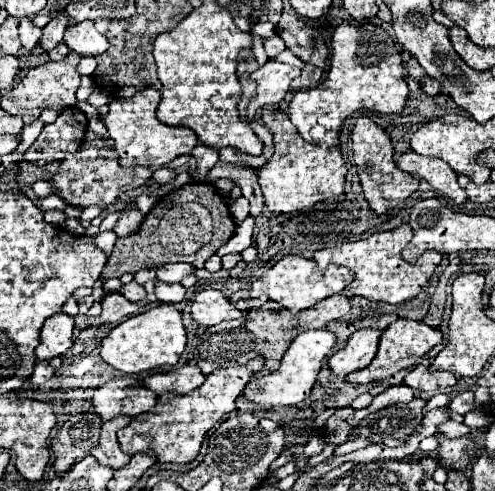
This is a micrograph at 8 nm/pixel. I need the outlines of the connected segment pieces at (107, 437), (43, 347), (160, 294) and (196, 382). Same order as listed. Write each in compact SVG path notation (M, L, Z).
M115 416L115 420L109 420L101 426L101 438L99 438L99 446L91 450L91 454L97 458L99 464L107 464L111 468L121 468L129 462L131 456L127 456L117 442L115 432L123 426L127 426L131 422L129 416Z
M63 312L45 320L41 328L41 342L35 348L39 360L51 360L63 356L73 346L73 316Z
M161 280L155 282L155 296L159 302L167 302L167 304L181 302L181 300L185 300L185 292L187 290L181 284L167 284Z
M185 364L171 372L155 372L143 378L143 386L151 388L155 394L163 392L179 392L187 394L199 388L205 382L205 376L199 372L197 364Z

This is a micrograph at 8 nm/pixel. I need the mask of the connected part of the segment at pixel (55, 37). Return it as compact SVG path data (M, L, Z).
M55 12L55 18L49 20L49 24L43 28L43 36L41 36L41 48L45 52L53 50L61 40L63 40L63 32L69 24L69 18L67 14L63 12Z

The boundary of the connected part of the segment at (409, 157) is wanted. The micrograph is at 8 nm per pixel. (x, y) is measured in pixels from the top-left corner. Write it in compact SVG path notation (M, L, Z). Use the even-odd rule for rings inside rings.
M409 150L409 152L401 154L401 158L397 160L397 166L403 172L413 174L415 178L427 180L435 190L449 196L455 204L463 204L467 200L467 194L457 184L457 174L443 160L437 160L431 156L425 158L425 156L419 156L417 152Z

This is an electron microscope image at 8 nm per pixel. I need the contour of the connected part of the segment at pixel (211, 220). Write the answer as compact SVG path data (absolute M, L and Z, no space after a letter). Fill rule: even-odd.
M189 182L183 188L169 192L167 196L159 198L151 210L153 212L145 216L139 232L115 242L109 262L101 274L101 282L109 278L121 278L125 272L137 274L143 268L159 268L167 262L187 262L195 268L203 268L207 258L213 256L217 248L235 234L237 228L225 198L215 190L213 184L207 182Z

